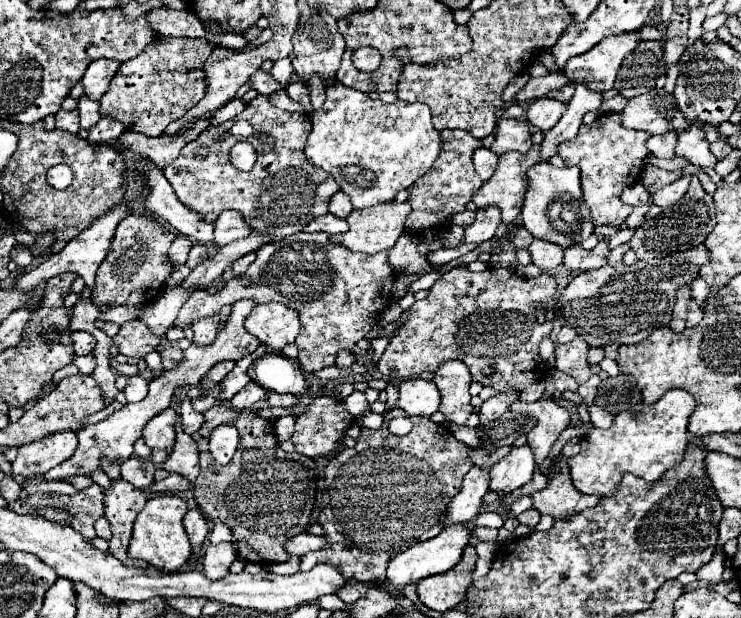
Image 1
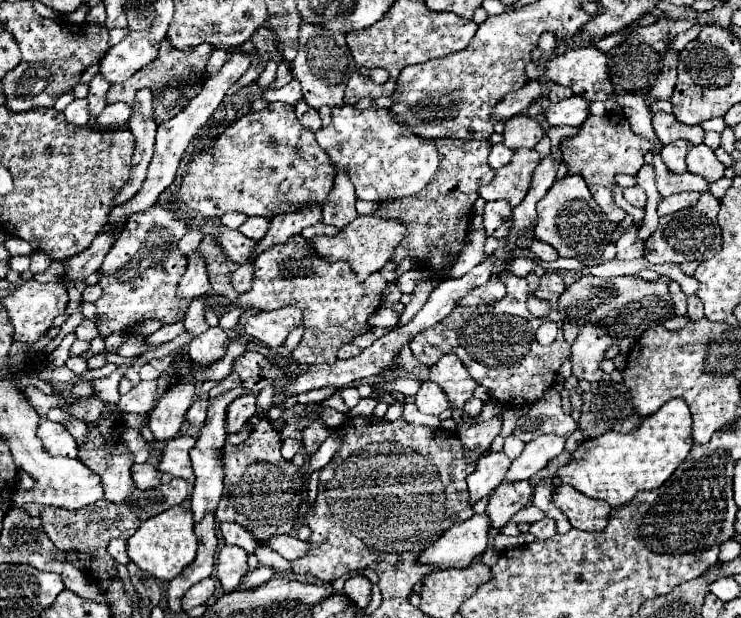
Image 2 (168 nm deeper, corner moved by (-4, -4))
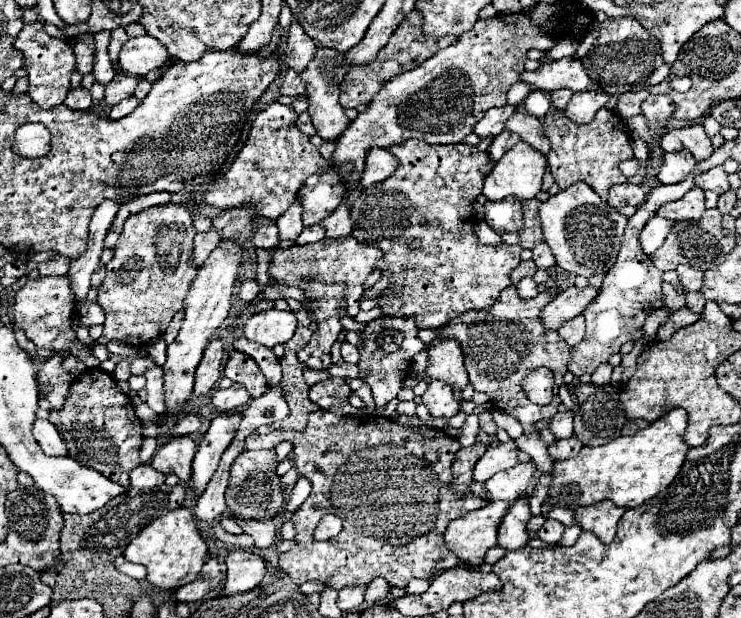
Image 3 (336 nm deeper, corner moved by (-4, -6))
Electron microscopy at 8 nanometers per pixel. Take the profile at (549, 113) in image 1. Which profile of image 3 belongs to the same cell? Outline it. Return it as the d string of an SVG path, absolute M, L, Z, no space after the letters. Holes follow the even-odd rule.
M598 91L574 93L570 105L566 107L566 117L570 117L576 123L590 123L596 111L602 109L608 101L610 101L608 93L598 93Z

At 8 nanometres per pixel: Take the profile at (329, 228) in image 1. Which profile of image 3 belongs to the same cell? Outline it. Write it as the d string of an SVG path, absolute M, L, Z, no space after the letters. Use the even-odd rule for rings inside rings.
M312 225L312 227L304 227L304 231L298 235L296 243L298 245L308 245L308 243L316 243L322 241L326 237L326 231L322 225Z

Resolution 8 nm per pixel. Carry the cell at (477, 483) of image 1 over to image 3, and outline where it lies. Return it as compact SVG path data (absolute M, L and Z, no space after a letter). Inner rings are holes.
M506 441L506 443L498 443L498 445L488 445L486 453L480 457L480 461L474 467L474 481L486 483L486 479L490 479L492 475L496 475L500 469L510 469L514 467L516 461L516 443L514 441Z

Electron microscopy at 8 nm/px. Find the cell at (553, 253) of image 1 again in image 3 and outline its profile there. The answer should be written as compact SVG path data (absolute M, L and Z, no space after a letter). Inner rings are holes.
M546 243L536 245L536 247L532 249L532 253L534 253L532 261L534 261L536 267L540 267L540 269L548 269L548 267L556 265L556 259L554 259L554 255L552 255L552 251L550 251L550 247L548 247Z

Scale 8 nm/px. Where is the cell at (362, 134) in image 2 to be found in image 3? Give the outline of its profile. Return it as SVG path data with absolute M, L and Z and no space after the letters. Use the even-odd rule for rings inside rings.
M380 147L370 149L360 187L370 187L374 183L388 179L390 173L394 173L396 169L398 169L398 161L394 159L394 155L390 155L386 149L380 149Z

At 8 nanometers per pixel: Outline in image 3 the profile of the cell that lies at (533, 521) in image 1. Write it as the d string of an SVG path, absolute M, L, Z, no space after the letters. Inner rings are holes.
M546 519L546 523L542 525L542 529L538 531L538 537L550 545L558 543L562 539L562 533L564 533L564 525L554 521L554 519Z

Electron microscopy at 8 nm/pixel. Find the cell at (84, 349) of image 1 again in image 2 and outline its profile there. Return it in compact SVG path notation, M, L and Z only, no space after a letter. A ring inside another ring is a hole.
M84 319L78 327L76 327L76 337L80 339L80 341L92 341L92 339L96 339L96 337L100 337L100 333L98 333L98 329L96 329L96 323L94 321L90 321L90 319Z

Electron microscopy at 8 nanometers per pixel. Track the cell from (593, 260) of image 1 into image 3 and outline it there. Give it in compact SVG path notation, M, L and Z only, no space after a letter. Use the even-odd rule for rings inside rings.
M654 217L646 227L644 233L640 235L640 243L642 243L642 251L646 255L652 255L658 247L662 247L664 239L668 237L668 233L672 231L676 221L664 219L664 217Z

